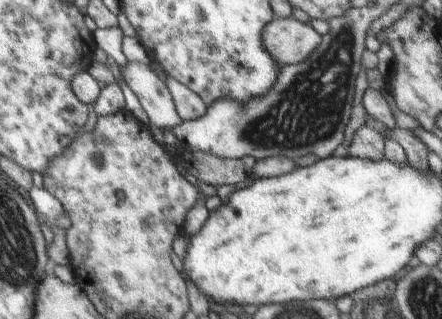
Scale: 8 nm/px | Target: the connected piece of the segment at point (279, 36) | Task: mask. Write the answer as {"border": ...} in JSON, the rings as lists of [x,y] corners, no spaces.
{"border":[[[294,17],[272,19],[269,23],[269,31],[265,31],[265,47],[273,51],[273,59],[277,65],[284,66],[295,65],[309,57],[317,46],[320,45],[321,36],[312,27],[312,23],[303,24]]]}

